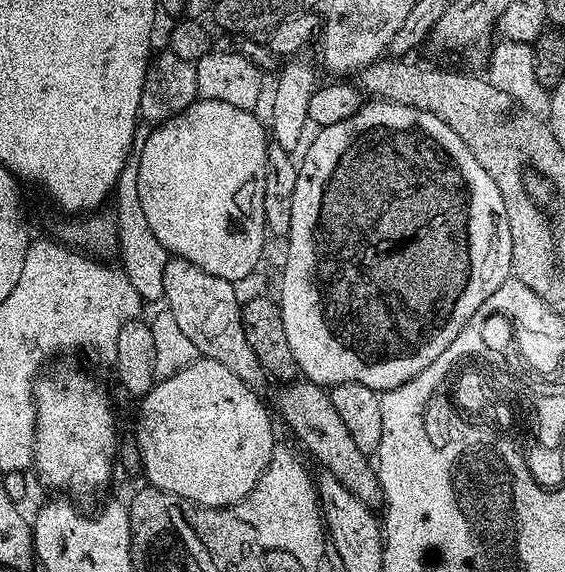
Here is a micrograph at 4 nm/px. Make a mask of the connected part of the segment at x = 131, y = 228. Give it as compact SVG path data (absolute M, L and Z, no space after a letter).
M132 156L127 160L118 176L118 182L113 193L113 202L117 204L115 209L116 224L118 226L119 246L117 249L119 259L122 261L121 267L133 283L133 288L137 290L142 299L151 304L163 300L165 266L171 259L161 242L153 235L149 222L146 221L145 210L142 209L140 195L137 189L138 157Z

